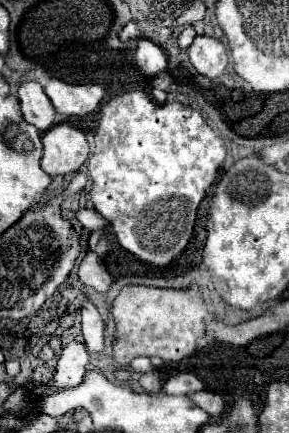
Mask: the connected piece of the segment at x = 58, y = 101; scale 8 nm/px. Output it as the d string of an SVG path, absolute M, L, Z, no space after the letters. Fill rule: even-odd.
M49 79L45 83L45 93L51 99L57 113L69 117L83 117L93 113L105 97L105 89L99 83L65 83L61 79Z

